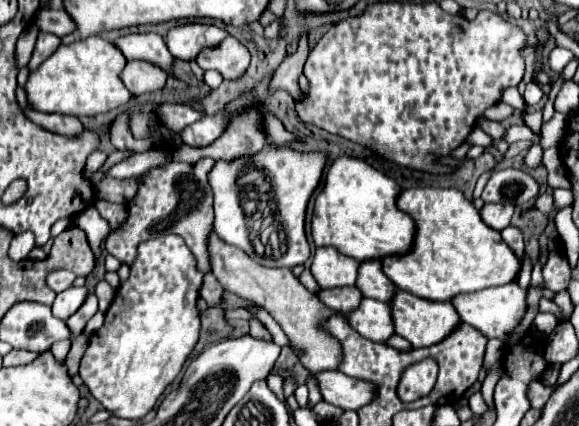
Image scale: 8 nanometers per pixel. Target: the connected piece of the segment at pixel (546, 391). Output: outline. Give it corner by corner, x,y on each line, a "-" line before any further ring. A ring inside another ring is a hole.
534,380
528,388
528,398
530,400
531,407
542,409
556,389
556,385
546,386
541,381

